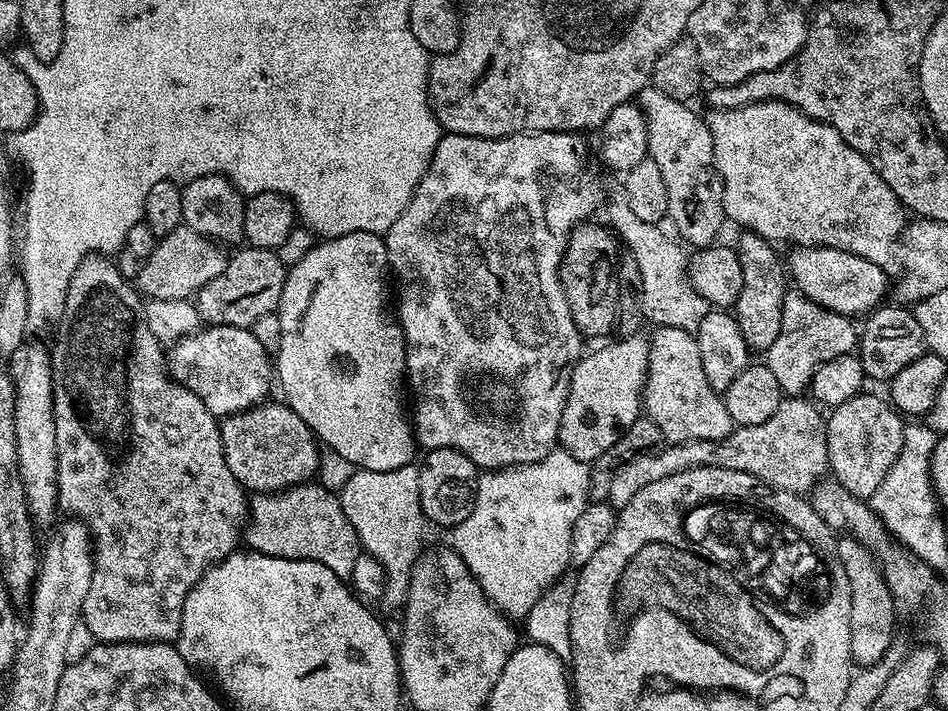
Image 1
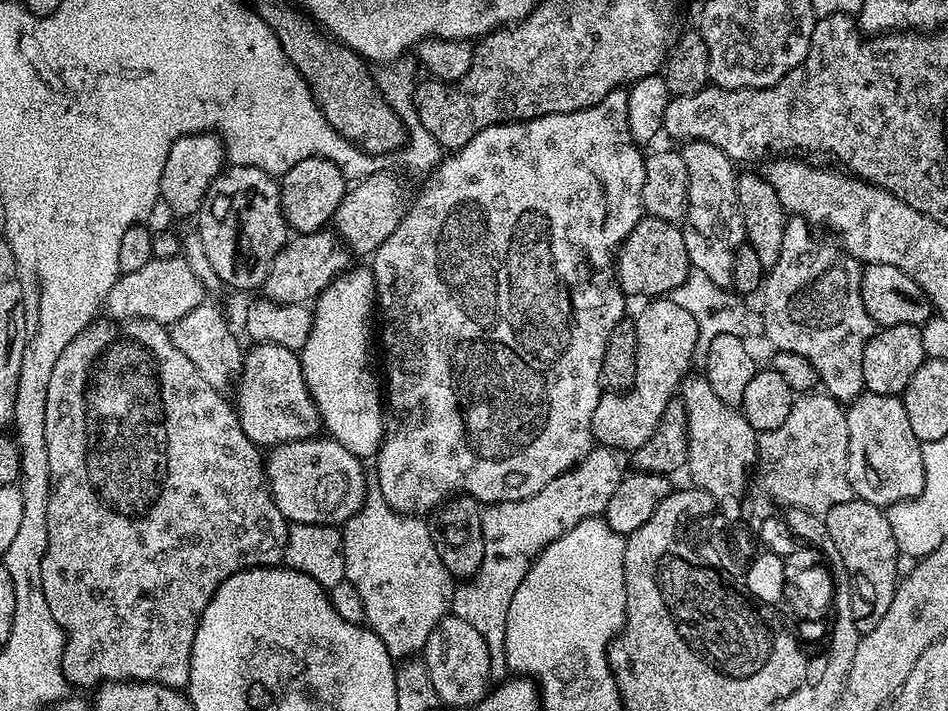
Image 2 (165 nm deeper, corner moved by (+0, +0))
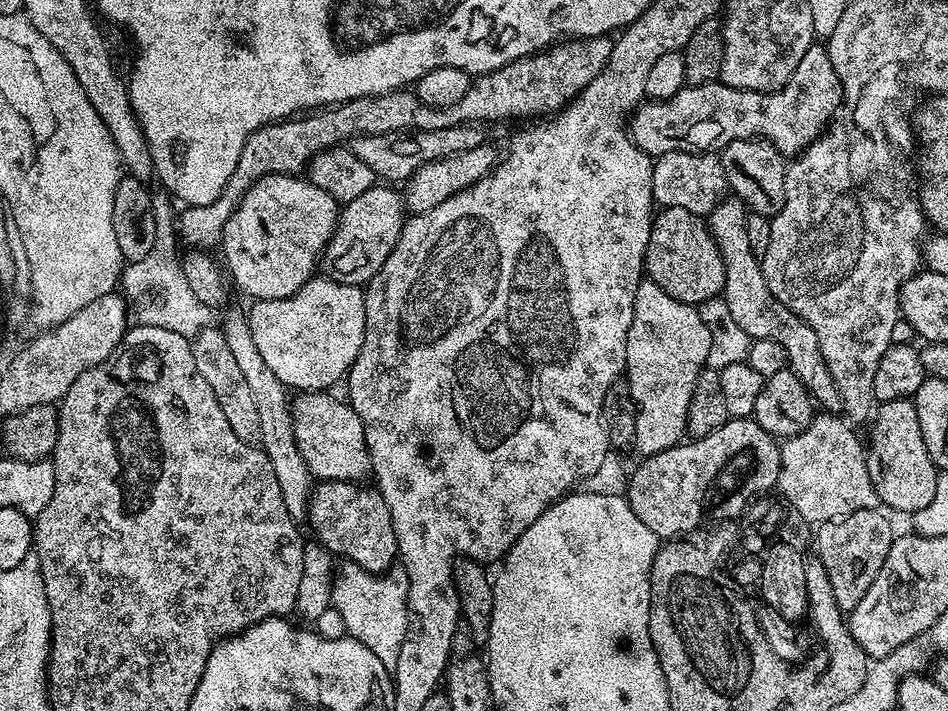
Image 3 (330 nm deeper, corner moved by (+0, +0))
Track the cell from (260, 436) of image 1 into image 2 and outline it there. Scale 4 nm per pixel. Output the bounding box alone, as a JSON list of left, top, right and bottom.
[264,438,366,526]

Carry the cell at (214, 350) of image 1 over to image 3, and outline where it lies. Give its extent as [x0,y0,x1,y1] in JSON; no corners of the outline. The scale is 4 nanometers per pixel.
[291,390,372,482]

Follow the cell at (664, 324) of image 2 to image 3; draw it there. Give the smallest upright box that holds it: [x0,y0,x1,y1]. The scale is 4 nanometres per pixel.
[624,278,711,457]

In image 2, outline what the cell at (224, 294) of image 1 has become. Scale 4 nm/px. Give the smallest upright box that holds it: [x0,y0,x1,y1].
[262,230,350,305]

